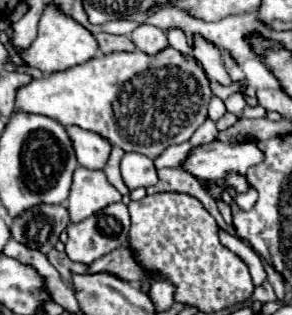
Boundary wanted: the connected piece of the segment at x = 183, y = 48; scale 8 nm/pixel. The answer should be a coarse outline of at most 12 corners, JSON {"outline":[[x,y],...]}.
{"outline":[[167,29],[169,45],[181,53],[191,51],[185,33]]}

